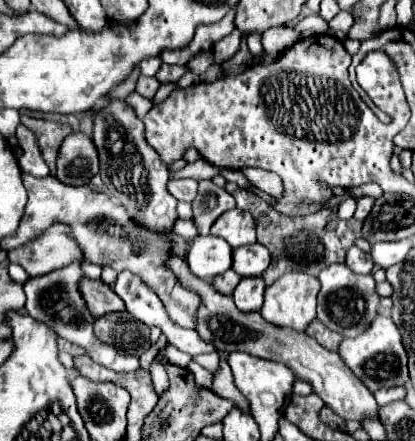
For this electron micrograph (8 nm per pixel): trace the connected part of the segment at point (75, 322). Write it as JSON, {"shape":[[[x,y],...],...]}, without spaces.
{"shape":[[[74,260],[72,264],[64,266],[64,268],[58,268],[54,272],[48,272],[44,276],[36,276],[36,278],[28,278],[22,288],[24,288],[24,294],[26,294],[26,310],[30,316],[34,316],[36,322],[42,322],[46,324],[52,332],[56,332],[56,336],[68,340],[70,344],[76,344],[80,348],[84,348],[90,358],[114,372],[132,372],[132,370],[138,370],[140,364],[138,364],[138,358],[136,356],[124,356],[124,354],[118,354],[112,346],[100,342],[96,336],[94,336],[94,330],[92,330],[92,324],[94,324],[94,316],[90,314],[80,290],[78,290],[78,284],[80,280],[86,278],[84,272],[82,272],[82,262],[80,260]]]}

